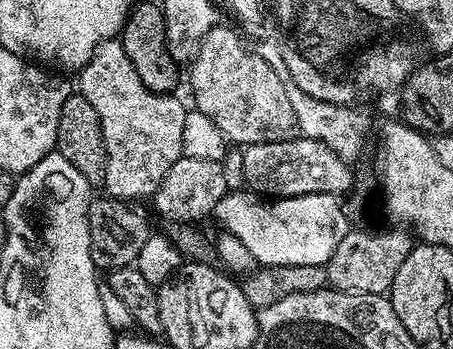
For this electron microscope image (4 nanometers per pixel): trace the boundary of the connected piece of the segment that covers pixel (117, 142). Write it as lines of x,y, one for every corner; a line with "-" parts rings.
119,37
108,38
79,71
78,93
86,96
98,112
102,124
102,136
106,144
106,176
102,183
107,197
121,200
136,200
155,194
162,176
183,155
183,125
188,110
176,99
175,93
156,94
134,72
126,48

